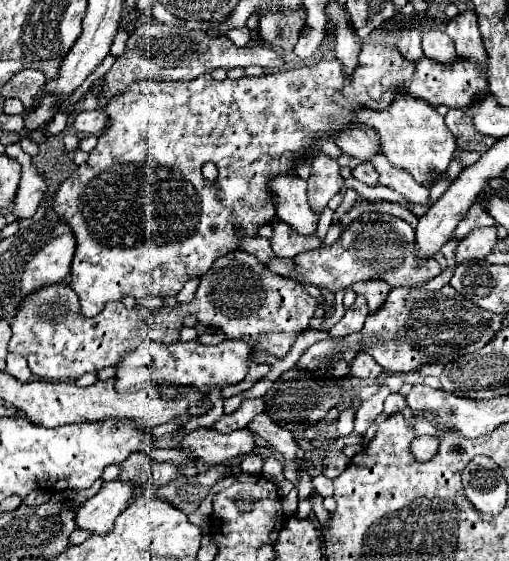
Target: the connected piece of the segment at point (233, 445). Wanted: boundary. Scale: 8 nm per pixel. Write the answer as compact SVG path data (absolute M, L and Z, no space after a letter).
M196 429L182 437L182 447L190 447L202 461L220 465L238 455L248 455L256 447L254 435L248 429L234 433L218 433L214 429Z

